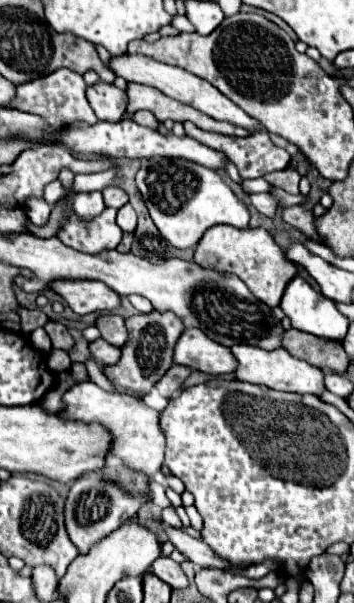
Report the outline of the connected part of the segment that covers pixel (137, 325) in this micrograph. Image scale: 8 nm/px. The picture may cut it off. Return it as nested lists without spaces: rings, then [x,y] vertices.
[[[150,312],[150,314],[138,314],[128,318],[126,328],[128,328],[128,342],[120,348],[122,356],[116,364],[104,366],[104,374],[110,382],[124,388],[126,392],[144,396],[156,386],[162,374],[166,374],[166,370],[174,364],[174,346],[182,336],[184,326],[182,322],[178,322],[178,318],[174,318],[174,314]]]

